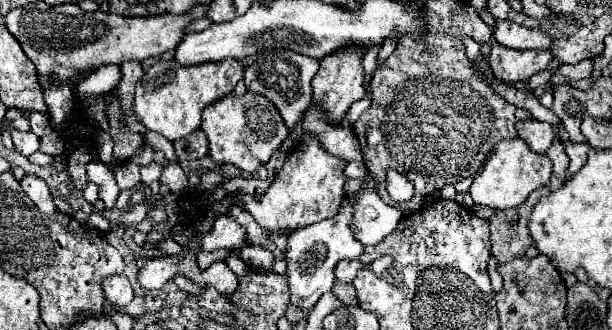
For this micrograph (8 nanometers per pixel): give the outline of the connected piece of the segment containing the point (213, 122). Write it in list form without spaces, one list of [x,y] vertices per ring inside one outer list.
[[[245,92],[243,96],[229,94],[209,104],[201,112],[201,130],[207,134],[209,156],[215,164],[233,164],[249,174],[255,174],[263,164],[267,164],[289,134],[277,108],[273,108],[265,96],[251,92]]]

